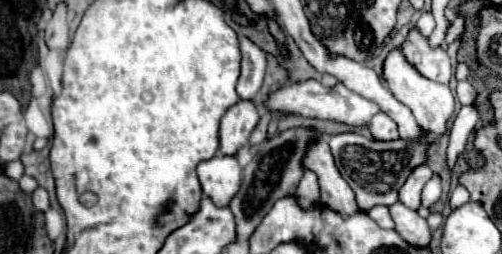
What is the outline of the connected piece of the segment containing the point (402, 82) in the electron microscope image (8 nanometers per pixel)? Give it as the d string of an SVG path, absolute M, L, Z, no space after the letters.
M392 49L388 53L388 57L384 59L384 71L382 71L382 79L386 81L388 89L394 93L394 97L404 103L412 113L414 113L414 119L418 121L420 127L424 127L426 131L434 133L434 135L442 135L444 129L446 129L446 121L452 117L454 113L454 95L450 91L448 85L444 83L436 83L436 81L430 81L426 77L422 77L418 73L418 69L414 69L414 65L410 65L404 57L404 53L400 49Z

